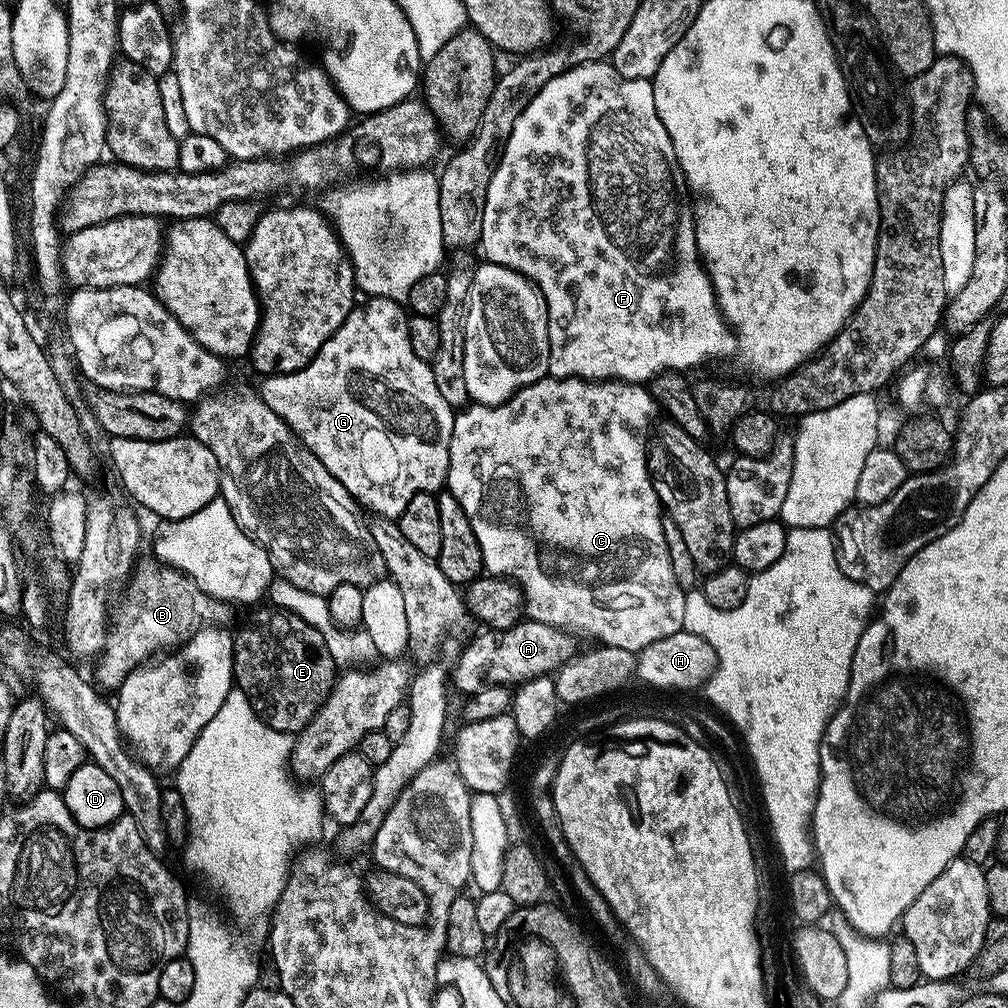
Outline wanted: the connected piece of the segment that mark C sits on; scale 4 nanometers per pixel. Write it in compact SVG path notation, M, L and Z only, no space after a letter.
M545 378L520 388L504 404L469 403L455 413L446 481L447 491L458 498L458 506L466 510L466 518L470 518L470 526L474 526L474 538L478 538L484 559L484 572L494 576L507 576L519 584L524 592L527 619L546 623L576 636L589 636L592 642L599 642L603 646L618 646L634 654L650 646L650 642L658 642L658 638L670 638L670 634L682 631L686 614L686 590L674 578L662 530L662 505L652 485L652 475L648 473L648 437L654 423L652 408L654 409L652 394L644 384L626 384L622 380L593 382L555 378Z

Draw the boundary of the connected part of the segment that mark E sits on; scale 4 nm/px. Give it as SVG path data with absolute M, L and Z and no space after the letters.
M281 611L280 620L263 616L256 612L248 620L248 625L235 633L232 641L232 678L235 687L250 702L250 706L260 715L260 721L274 730L298 734L314 718L314 714L324 704L332 692L338 675L338 665L330 656L322 635L312 625L292 612Z

